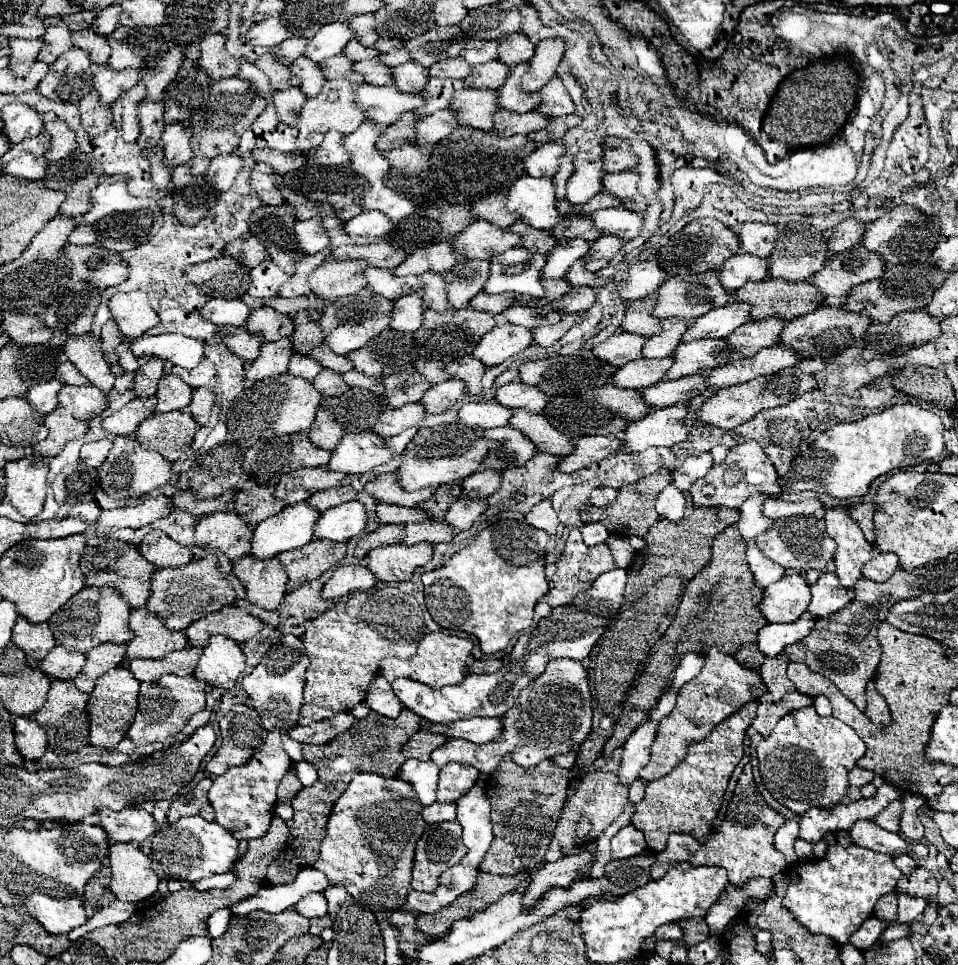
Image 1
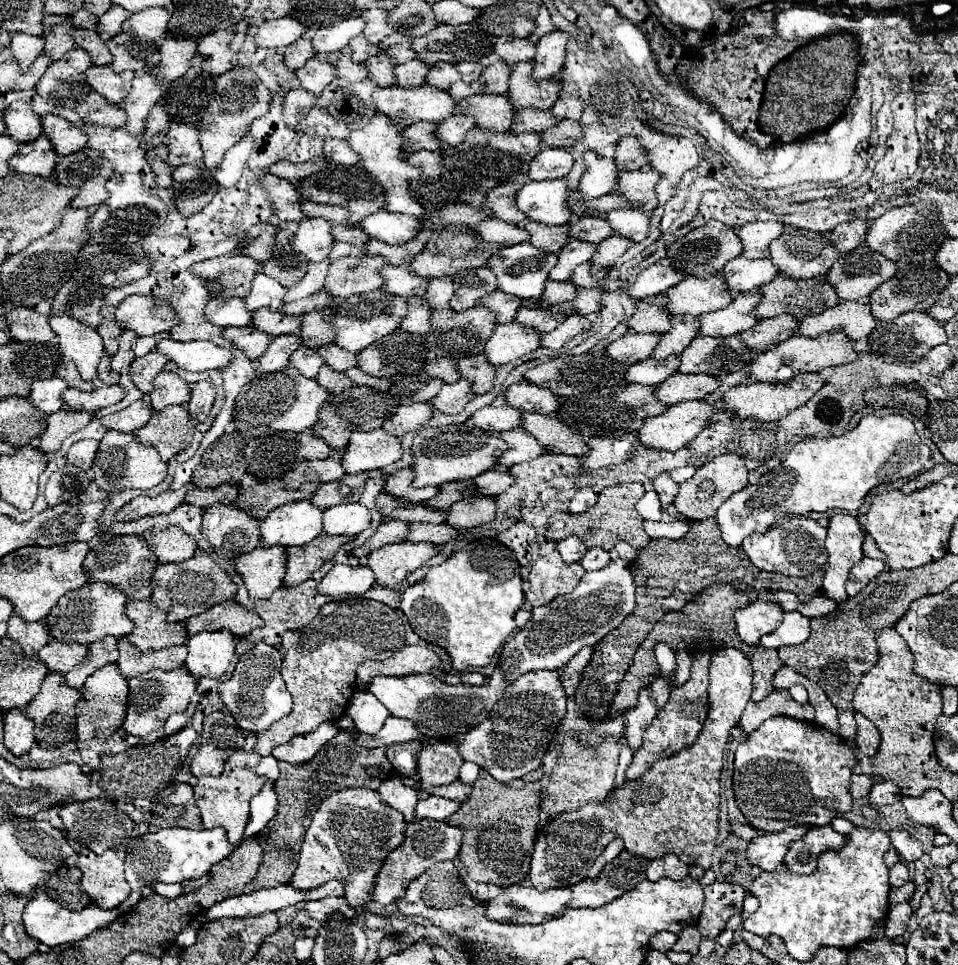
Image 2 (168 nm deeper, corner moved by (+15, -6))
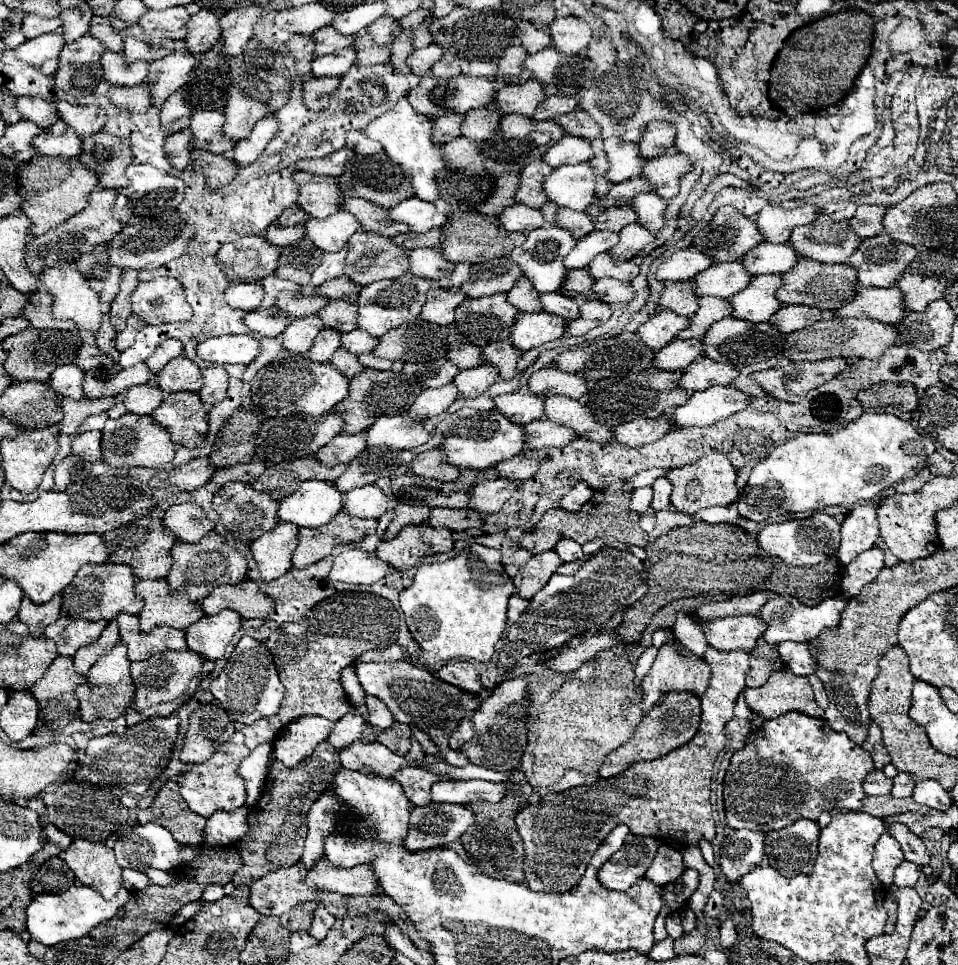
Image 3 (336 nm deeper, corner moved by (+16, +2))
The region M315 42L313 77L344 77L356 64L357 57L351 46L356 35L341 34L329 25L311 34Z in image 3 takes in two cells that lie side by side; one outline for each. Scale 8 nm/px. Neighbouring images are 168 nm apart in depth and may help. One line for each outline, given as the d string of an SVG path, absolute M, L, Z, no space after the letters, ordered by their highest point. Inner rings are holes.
M329 25L311 34L315 42L315 57L349 48L354 44L356 35L341 34Z
M351 47L315 57L312 62L313 77L344 77L356 64L357 57Z

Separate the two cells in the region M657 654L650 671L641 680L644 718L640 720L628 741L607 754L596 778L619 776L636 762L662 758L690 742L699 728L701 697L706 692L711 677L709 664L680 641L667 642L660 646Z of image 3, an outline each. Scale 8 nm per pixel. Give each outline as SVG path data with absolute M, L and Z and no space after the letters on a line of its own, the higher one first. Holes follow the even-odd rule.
M680 641L667 642L660 646L657 654L650 671L641 680L643 691L641 707L643 714L646 715L652 709L652 706L660 700L660 697L665 696L668 692L688 692L689 694L694 694L694 696L702 697L704 692L706 692L706 688L708 688L711 677L709 664L703 660L703 657L692 653Z
M668 692L665 696L652 706L644 715L632 733L628 741L622 746L608 753L602 766L597 771L596 778L612 778L625 772L636 762L652 761L666 756L672 750L684 746L690 742L696 734L701 719L701 697L694 696L688 692Z

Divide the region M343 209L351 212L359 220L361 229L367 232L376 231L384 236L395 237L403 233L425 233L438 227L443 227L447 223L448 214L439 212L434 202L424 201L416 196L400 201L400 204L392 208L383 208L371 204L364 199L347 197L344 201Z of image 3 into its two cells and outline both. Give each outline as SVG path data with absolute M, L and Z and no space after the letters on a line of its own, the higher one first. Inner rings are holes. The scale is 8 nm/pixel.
M416 196L400 201L400 204L389 208L389 216L409 226L413 233L425 233L447 223L448 214L439 212L434 202L424 201Z
M347 197L343 209L351 212L359 220L361 229L367 232L376 231L388 237L409 233L407 224L392 220L389 209L371 204L364 199Z

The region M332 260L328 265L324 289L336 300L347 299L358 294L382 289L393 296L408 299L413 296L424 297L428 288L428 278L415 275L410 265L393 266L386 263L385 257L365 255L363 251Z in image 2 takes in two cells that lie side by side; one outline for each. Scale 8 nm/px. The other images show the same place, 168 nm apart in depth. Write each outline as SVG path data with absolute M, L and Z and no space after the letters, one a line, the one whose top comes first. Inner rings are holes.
M363 251L359 254L332 260L328 265L324 289L336 300L382 289L380 269L386 263L385 257L365 255Z
M385 263L380 269L380 276L384 279L382 290L400 298L423 298L428 288L428 278L415 275L410 265L393 266Z

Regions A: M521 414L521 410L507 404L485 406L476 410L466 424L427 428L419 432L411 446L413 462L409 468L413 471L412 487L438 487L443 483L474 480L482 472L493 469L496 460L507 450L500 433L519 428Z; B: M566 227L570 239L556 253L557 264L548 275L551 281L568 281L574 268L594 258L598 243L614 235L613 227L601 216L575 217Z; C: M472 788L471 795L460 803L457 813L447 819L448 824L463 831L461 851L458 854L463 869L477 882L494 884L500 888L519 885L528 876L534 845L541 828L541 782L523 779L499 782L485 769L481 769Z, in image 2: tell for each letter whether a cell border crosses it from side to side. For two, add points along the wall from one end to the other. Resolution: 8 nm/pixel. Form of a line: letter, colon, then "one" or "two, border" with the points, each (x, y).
A: two, border (466, 424), (483, 429), (499, 433)
B: two, border (570, 237), (594, 242), (597, 245)
C: one

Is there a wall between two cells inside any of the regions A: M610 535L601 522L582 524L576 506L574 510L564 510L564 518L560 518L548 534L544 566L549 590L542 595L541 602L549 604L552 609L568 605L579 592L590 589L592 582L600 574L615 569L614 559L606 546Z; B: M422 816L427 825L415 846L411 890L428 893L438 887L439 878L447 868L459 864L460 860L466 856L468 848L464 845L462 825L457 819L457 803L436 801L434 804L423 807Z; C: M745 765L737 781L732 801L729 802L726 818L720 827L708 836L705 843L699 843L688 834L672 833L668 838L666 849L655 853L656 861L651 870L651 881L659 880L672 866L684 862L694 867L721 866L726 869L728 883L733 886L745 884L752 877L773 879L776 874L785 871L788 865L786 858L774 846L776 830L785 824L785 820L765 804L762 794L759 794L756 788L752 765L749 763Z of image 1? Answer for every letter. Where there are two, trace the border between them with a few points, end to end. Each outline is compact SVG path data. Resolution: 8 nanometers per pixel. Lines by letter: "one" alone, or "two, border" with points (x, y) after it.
A: two, border (581, 523), (579, 532), (582, 541), (586, 545), (591, 546), (602, 542), (605, 543)
B: two, border (456, 819), (429, 823), (427, 825)
C: one

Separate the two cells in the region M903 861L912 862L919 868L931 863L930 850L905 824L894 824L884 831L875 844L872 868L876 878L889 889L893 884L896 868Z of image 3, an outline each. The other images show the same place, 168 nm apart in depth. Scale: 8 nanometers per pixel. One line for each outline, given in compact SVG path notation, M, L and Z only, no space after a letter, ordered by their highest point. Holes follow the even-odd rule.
M894 824L887 833L894 836L900 843L905 861L912 862L921 869L931 863L930 850L921 840L921 837L916 837L905 824Z
M884 831L878 842L875 844L873 853L872 868L876 878L882 882L883 886L889 889L893 884L893 876L896 868L905 861L904 853L900 843L890 833Z

